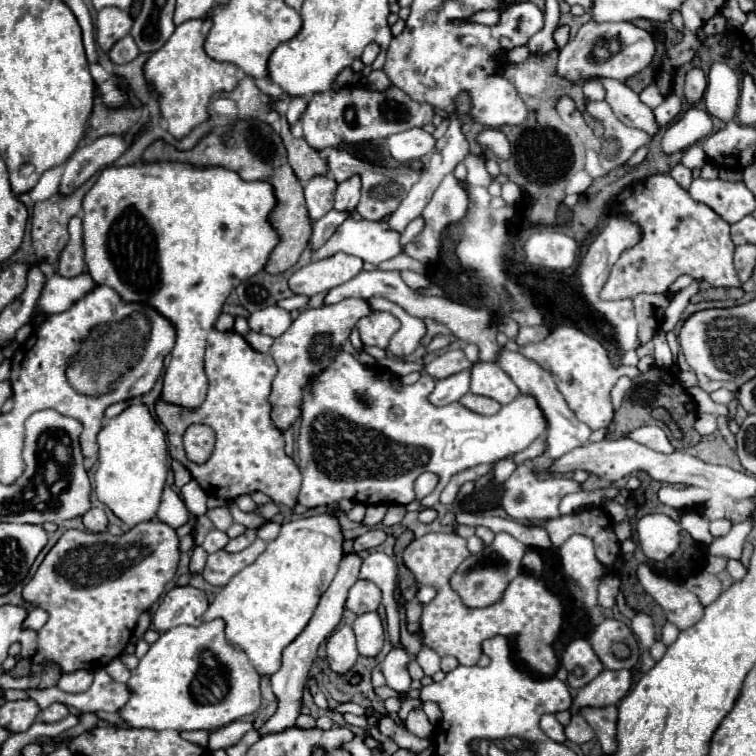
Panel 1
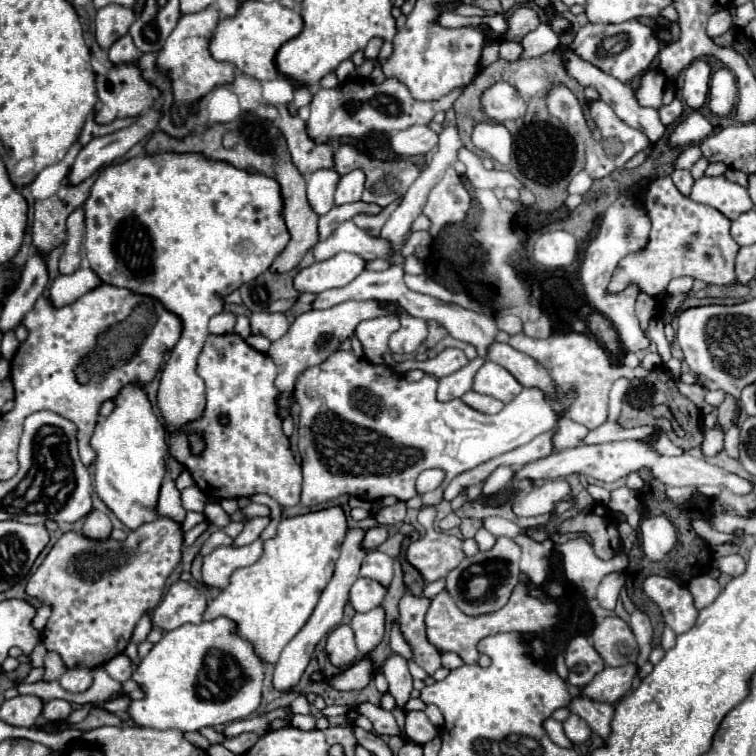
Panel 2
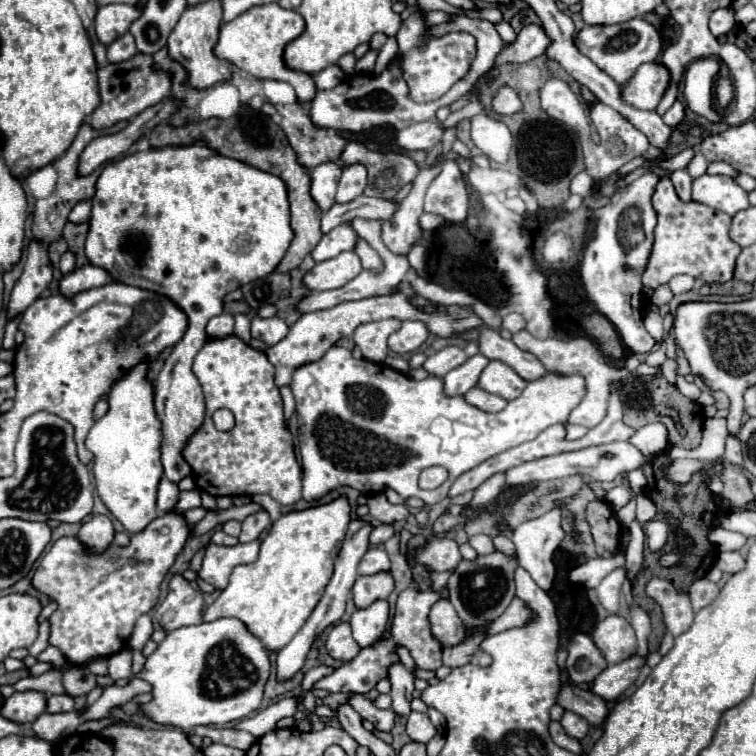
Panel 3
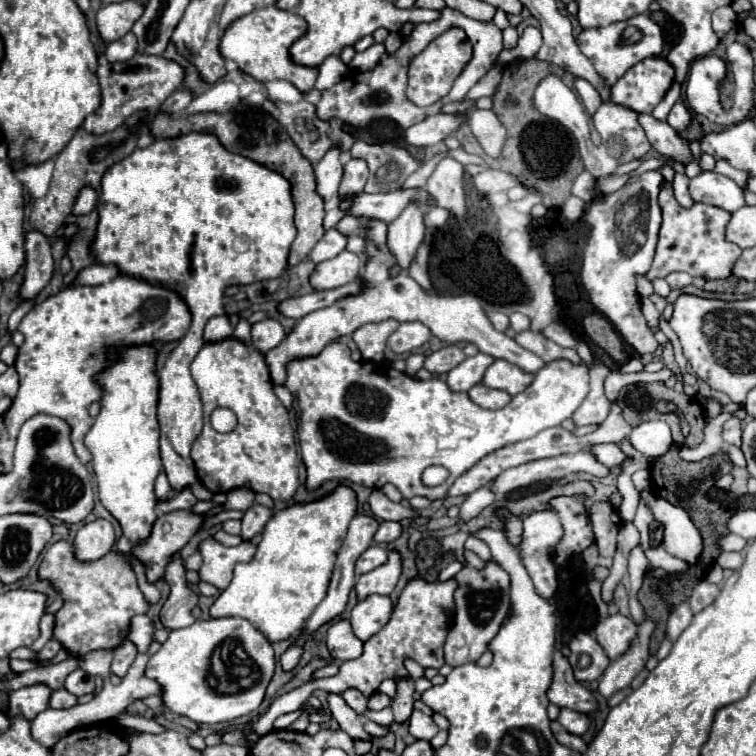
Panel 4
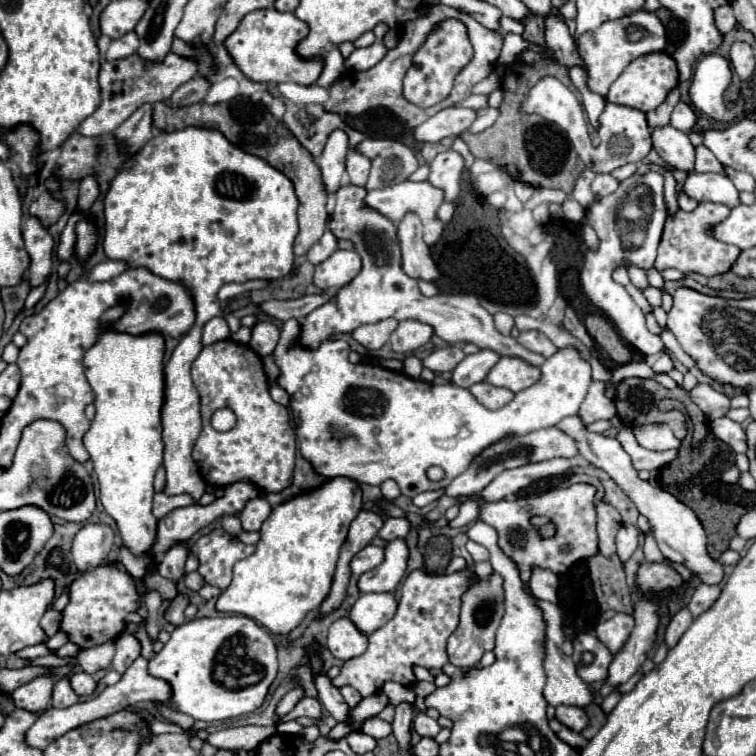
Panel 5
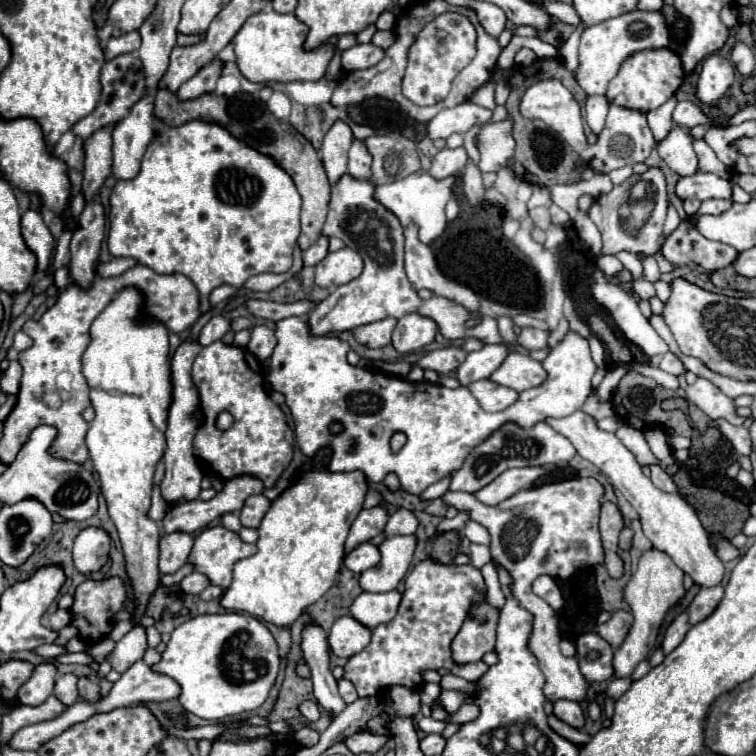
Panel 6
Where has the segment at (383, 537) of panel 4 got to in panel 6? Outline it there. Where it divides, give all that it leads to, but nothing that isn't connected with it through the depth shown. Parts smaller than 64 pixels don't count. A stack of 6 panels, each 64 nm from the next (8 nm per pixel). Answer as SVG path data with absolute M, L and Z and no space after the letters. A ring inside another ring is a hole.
M396 510L390 518L388 518L388 524L384 528L384 534L386 536L396 536L396 534L414 534L418 528L418 520L416 516L410 512L410 510Z

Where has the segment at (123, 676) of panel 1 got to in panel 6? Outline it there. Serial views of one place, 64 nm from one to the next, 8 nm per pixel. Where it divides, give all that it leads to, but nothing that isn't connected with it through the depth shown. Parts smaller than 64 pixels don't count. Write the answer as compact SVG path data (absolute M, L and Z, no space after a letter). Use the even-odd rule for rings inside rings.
M134 626L120 642L116 642L116 648L110 656L112 668L120 674L126 672L126 668L130 668L134 660L142 660L146 648L146 630L142 626Z

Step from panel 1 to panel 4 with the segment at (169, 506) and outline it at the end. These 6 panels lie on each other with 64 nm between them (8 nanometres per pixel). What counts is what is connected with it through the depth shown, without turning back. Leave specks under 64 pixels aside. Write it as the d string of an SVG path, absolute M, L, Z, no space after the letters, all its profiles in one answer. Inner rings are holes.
M162 472L158 478L156 478L156 498L158 500L170 500L176 496L176 490L168 484L168 478L166 474Z

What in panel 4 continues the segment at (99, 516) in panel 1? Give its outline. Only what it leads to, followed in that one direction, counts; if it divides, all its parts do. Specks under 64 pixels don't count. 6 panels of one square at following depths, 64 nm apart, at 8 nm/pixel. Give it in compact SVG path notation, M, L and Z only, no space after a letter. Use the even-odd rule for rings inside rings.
M98 518L84 524L78 530L74 538L74 548L78 552L78 560L98 560L112 550L114 542L116 542L116 536L114 536L112 524L108 520Z

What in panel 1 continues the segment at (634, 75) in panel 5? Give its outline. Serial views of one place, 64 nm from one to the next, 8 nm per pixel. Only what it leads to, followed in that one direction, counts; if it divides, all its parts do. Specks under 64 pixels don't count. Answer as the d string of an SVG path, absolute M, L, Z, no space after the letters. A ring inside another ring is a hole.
M652 82L650 86L646 86L642 92L640 92L640 100L648 106L648 108L656 108L658 104L662 104L662 100L664 100L664 96L656 90L656 84Z

